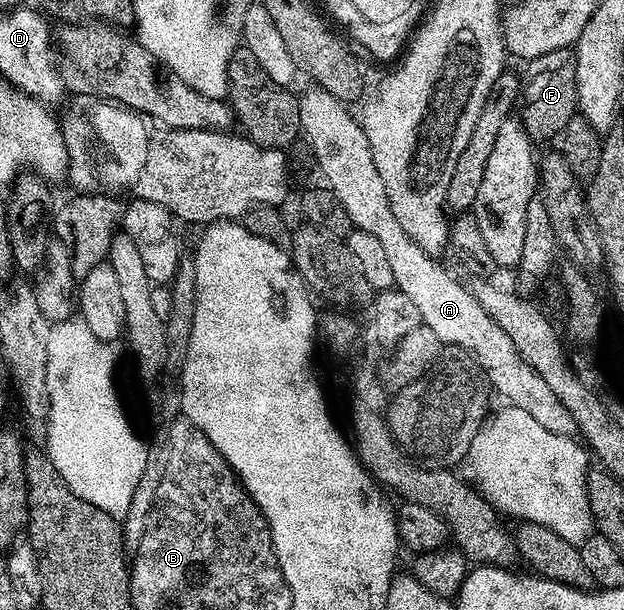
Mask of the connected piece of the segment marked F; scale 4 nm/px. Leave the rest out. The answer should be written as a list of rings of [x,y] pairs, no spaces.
[[[554,50],[545,52],[545,56],[530,59],[529,66],[539,70],[531,79],[526,79],[525,93],[521,98],[521,121],[525,132],[531,138],[532,143],[547,142],[551,137],[562,135],[565,124],[569,124],[571,118],[576,117],[579,101],[577,100],[577,64],[575,63],[575,51]]]

